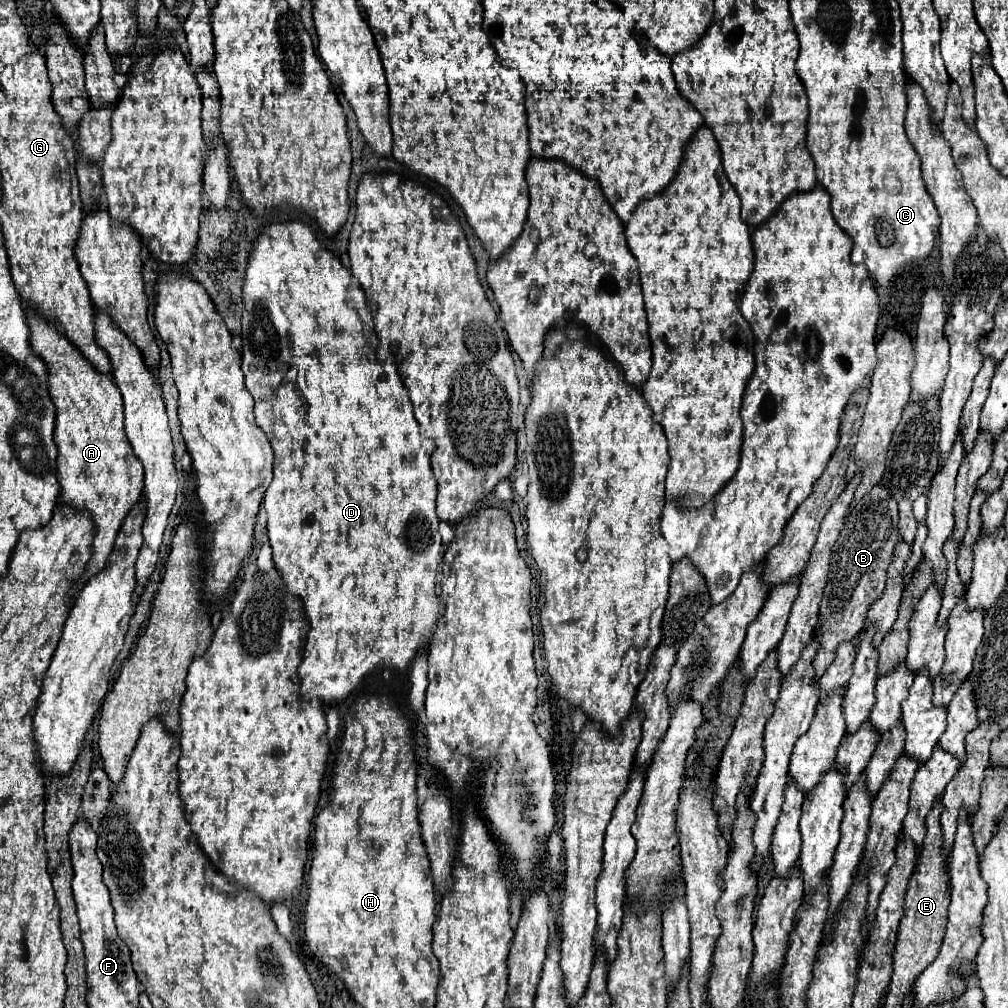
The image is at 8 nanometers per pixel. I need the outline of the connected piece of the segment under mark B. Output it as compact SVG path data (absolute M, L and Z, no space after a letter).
M875 484L873 490L865 494L847 516L847 522L833 546L829 580L819 606L821 618L817 626L821 626L821 648L813 660L817 678L821 678L821 674L825 674L825 670L833 662L837 646L845 640L853 640L859 636L873 598L879 598L883 594L887 566L899 540L897 520L897 502L881 484Z

